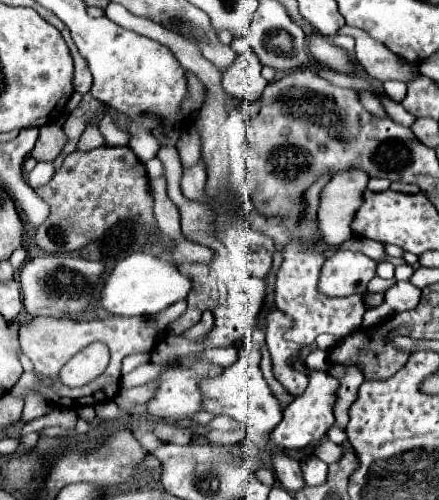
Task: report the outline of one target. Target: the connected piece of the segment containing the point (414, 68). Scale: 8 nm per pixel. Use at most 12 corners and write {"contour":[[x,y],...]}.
{"contour":[[363,29],[337,33],[355,39],[355,57],[379,81],[419,75],[417,63],[401,59]]}

